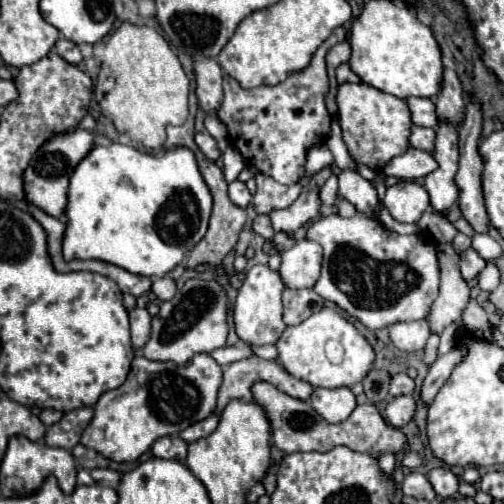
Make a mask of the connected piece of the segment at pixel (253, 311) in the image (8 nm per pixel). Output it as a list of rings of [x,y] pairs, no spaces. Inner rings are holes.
[[[254,265],[238,291],[236,305],[234,305],[234,325],[236,335],[248,343],[248,345],[270,345],[276,343],[282,331],[286,329],[282,321],[282,291],[284,283],[278,275],[278,271],[272,271],[268,265]]]

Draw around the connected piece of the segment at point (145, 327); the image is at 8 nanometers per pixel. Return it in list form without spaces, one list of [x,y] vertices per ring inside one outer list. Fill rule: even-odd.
[[[134,307],[130,311],[130,333],[134,349],[142,349],[150,337],[150,313],[146,309]]]

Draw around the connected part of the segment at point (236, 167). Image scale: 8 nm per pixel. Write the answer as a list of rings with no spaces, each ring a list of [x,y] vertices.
[[[228,147],[222,153],[222,161],[224,161],[224,177],[226,177],[228,183],[232,183],[238,177],[238,173],[244,169],[244,165],[246,165],[244,157],[236,149],[232,149],[232,147]]]

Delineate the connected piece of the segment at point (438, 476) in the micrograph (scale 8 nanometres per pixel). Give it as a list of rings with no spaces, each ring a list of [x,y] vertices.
[[[446,467],[432,469],[428,473],[428,479],[430,479],[430,483],[440,499],[448,499],[448,497],[454,497],[458,493],[458,477]]]

